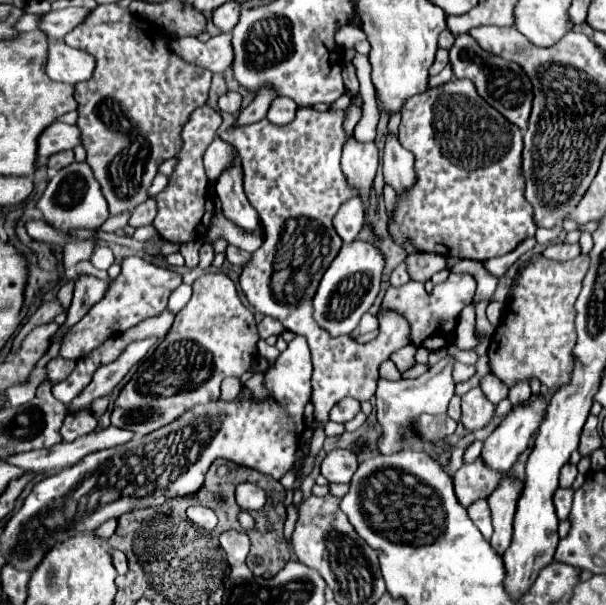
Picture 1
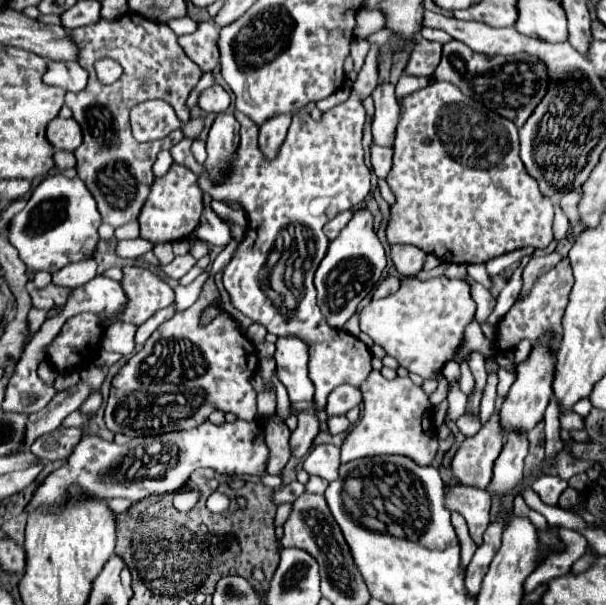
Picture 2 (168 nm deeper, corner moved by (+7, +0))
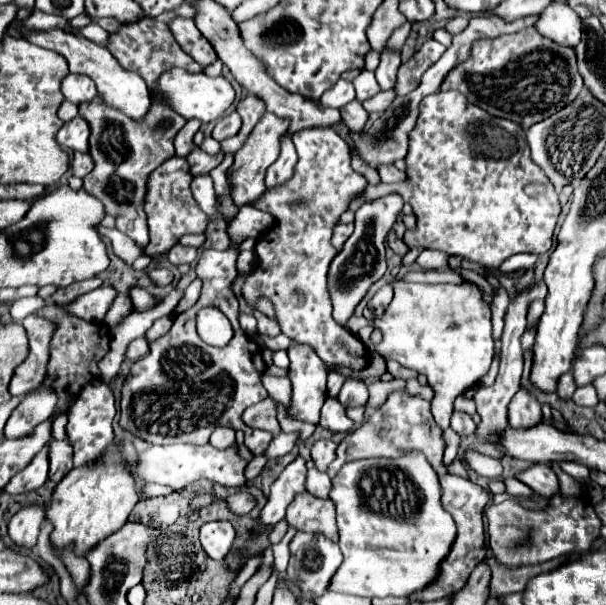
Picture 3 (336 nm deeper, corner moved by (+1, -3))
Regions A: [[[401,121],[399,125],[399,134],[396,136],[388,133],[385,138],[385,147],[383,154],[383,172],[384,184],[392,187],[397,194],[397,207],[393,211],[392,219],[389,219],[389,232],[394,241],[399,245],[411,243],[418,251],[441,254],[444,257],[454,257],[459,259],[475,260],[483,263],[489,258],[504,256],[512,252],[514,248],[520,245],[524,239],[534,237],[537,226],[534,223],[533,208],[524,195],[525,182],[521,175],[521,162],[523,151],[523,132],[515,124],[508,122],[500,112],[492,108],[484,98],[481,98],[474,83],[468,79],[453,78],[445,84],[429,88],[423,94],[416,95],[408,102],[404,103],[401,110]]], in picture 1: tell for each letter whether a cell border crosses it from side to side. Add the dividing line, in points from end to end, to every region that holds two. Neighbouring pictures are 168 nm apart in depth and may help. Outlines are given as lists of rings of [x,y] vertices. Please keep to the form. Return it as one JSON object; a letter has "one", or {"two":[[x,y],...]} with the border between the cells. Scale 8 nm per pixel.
{"A":{"two":[[397,136],[398,141],[413,156],[415,173],[415,182],[403,196],[398,198]]}}

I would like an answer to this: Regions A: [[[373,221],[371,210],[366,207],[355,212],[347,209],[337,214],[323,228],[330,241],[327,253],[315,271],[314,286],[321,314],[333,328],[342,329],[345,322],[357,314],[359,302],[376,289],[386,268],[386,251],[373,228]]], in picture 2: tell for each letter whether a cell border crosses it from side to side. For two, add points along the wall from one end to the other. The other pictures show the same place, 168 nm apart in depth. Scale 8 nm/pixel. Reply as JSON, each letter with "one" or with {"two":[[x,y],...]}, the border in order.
{"A":{"two":[[353,211],[348,222],[330,241]]}}

